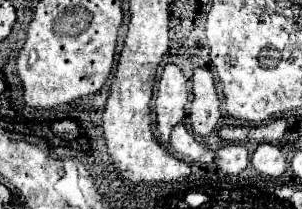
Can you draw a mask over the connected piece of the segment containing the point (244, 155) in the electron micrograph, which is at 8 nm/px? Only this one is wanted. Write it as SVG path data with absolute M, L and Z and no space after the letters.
M224 145L218 149L218 167L228 175L238 175L248 165L248 151L244 145Z

